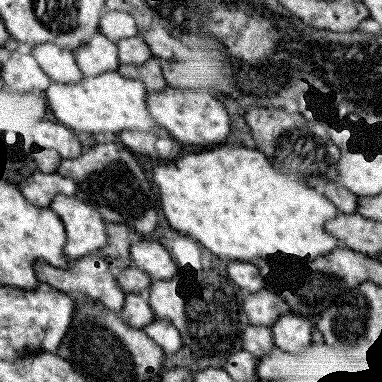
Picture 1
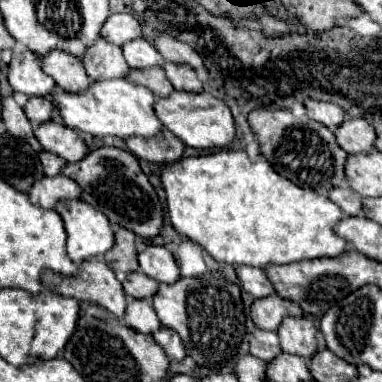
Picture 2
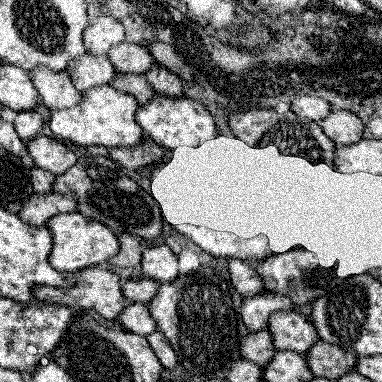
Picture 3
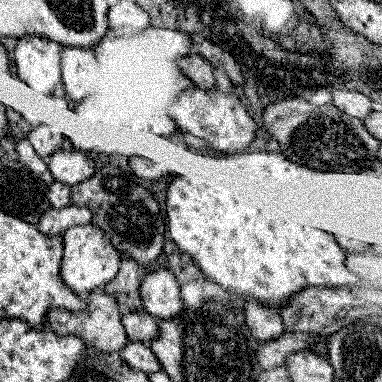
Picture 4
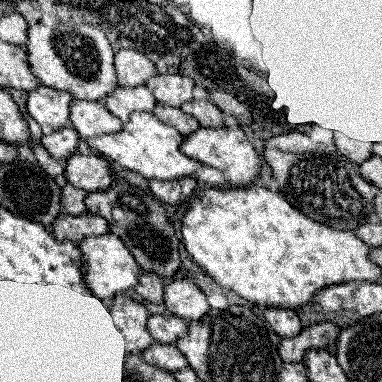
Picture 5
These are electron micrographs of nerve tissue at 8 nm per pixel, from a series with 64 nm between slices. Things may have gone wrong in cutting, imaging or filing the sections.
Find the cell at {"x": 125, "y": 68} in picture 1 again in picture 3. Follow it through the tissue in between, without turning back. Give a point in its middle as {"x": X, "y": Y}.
{"x": 134, "y": 84}

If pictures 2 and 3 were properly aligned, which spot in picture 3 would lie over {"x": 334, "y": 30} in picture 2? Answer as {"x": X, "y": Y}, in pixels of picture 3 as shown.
{"x": 305, "y": 28}

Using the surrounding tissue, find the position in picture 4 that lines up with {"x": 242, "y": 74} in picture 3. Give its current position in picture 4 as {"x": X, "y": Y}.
{"x": 275, "y": 60}

